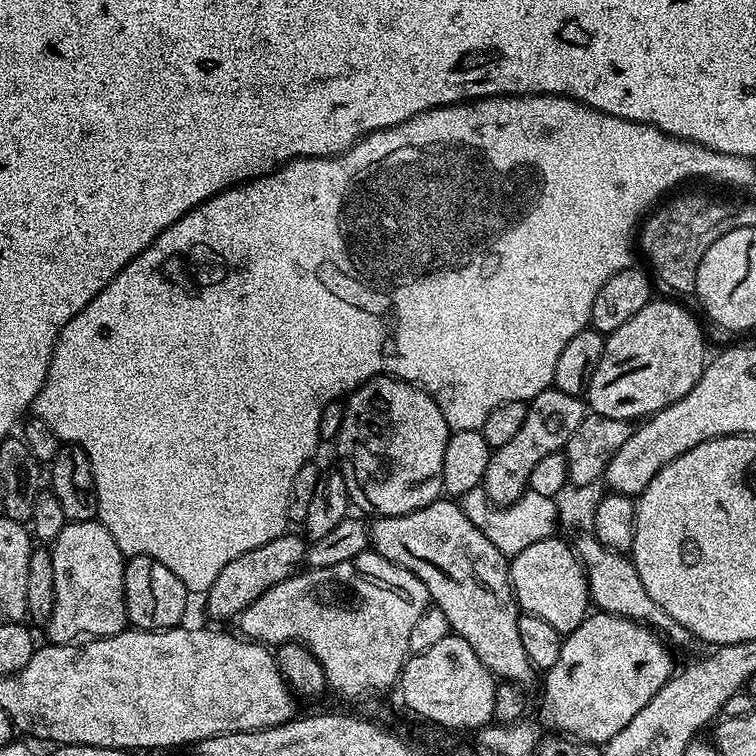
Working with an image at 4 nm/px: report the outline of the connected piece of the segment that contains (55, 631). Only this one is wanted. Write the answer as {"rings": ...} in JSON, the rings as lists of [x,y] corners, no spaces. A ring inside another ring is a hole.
{"rings":[[[99,519],[65,523],[62,534],[51,545],[54,562],[54,608],[48,619],[47,639],[70,644],[81,638],[113,636],[125,631],[128,611],[124,601],[126,557],[118,550],[114,534]]]}

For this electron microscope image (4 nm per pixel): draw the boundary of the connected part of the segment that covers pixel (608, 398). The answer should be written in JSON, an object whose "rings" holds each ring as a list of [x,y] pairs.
{"rings":[[[653,298],[630,322],[607,333],[602,362],[588,383],[587,407],[597,416],[643,421],[688,394],[707,360],[704,336],[695,318],[680,304]]]}

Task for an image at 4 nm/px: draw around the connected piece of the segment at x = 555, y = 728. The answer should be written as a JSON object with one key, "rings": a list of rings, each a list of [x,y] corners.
{"rings":[[[599,610],[585,616],[575,630],[564,636],[558,662],[554,662],[554,666],[543,673],[544,693],[540,696],[540,716],[545,726],[553,733],[582,740],[585,744],[605,745],[673,676],[672,656],[667,647],[669,645],[651,627],[638,624],[635,620],[611,616]]]}

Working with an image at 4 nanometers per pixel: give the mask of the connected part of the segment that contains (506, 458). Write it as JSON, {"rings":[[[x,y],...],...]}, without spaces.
{"rings":[[[555,386],[527,401],[526,422],[522,422],[522,430],[506,442],[506,446],[495,449],[490,458],[490,466],[486,466],[483,490],[488,499],[497,506],[512,504],[521,494],[528,491],[530,473],[534,471],[534,465],[546,458],[546,454],[554,454],[561,451],[567,444],[570,434],[578,430],[578,426],[584,421],[586,404],[579,396],[562,394]]]}

